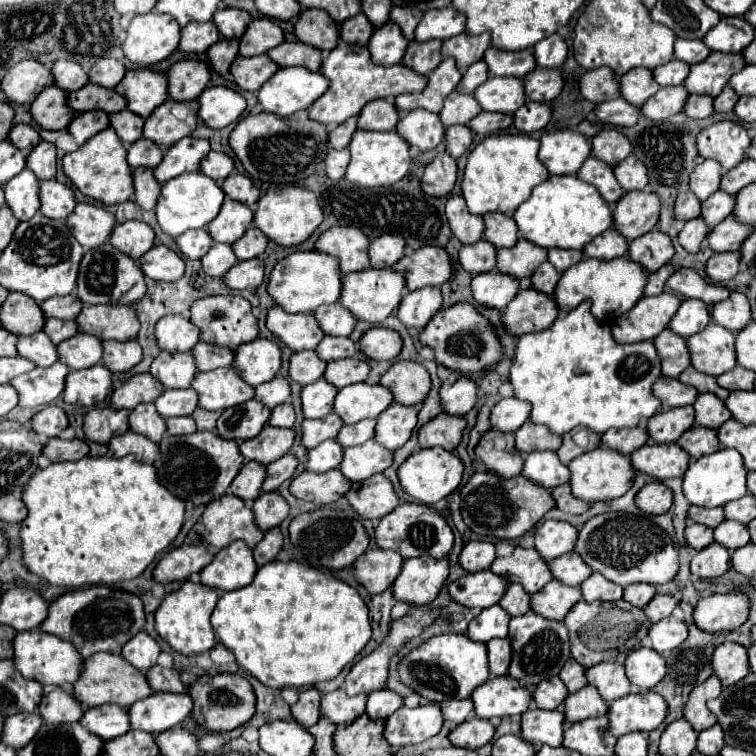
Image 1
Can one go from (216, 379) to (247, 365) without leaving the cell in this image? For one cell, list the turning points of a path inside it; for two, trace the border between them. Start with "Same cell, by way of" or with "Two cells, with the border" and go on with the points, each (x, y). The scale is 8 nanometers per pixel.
Two cells, with the border (233, 365), (235, 366), (236, 371), (240, 373), (240, 377), (243, 377), (243, 380), (247, 382), (248, 385), (255, 387)

